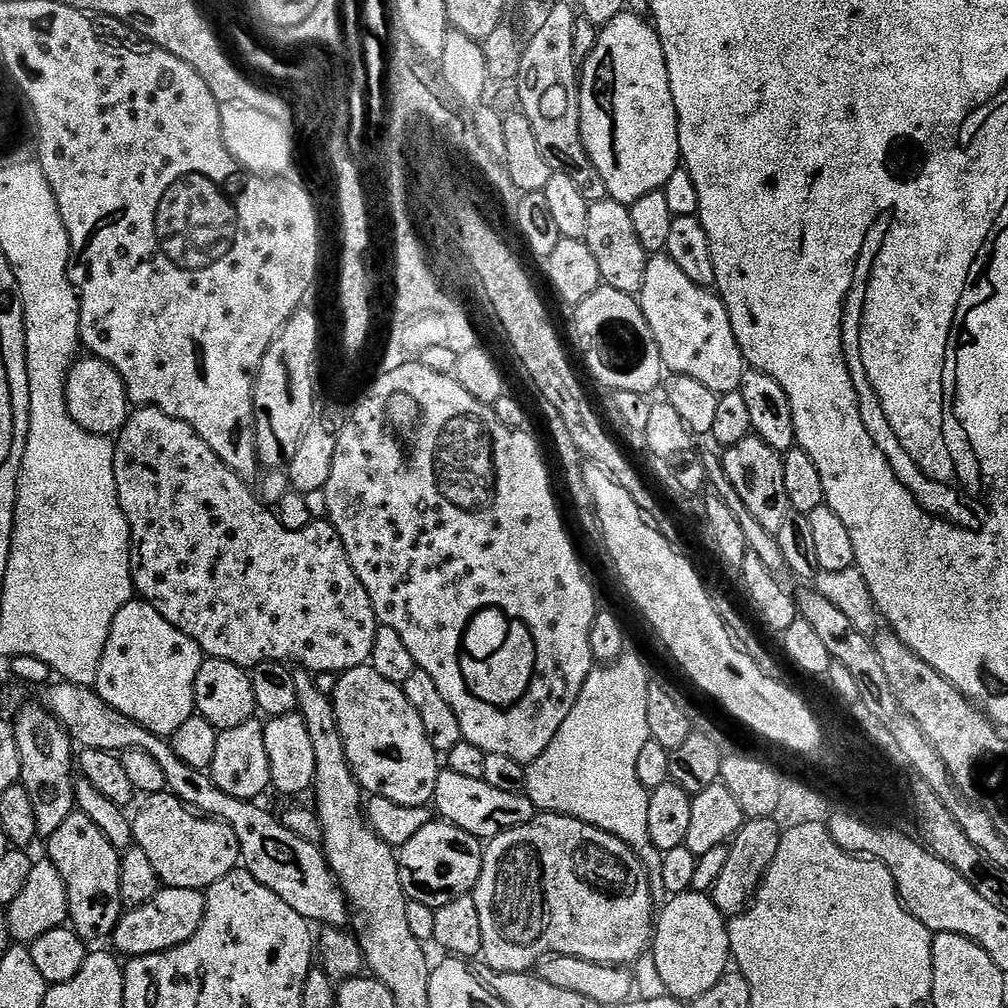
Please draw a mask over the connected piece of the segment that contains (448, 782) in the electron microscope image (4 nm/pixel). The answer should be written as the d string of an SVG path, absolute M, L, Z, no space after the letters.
M451 770L441 771L437 775L432 800L440 811L441 821L459 828L465 837L477 836L480 842L493 840L498 834L508 832L511 828L529 824L538 812L527 795L520 793L519 796L516 792L507 792L504 788L487 784L484 778L463 776Z

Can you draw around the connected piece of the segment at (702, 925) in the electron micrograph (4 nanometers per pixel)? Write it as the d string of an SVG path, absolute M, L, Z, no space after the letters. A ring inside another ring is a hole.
M684 892L681 896L673 896L667 901L668 905L659 912L654 920L654 931L650 936L652 948L652 964L656 967L656 976L664 983L663 991L673 1000L691 1002L696 1000L710 986L714 986L729 971L730 955L728 949L728 930L726 917L712 901L711 895L703 892Z

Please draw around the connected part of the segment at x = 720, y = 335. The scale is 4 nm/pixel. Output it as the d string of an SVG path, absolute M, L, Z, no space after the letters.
M653 255L644 266L644 280L638 289L638 312L650 340L652 335L654 348L656 343L659 363L665 369L668 367L669 373L694 378L694 382L702 382L706 390L717 394L735 392L740 386L742 357L722 315L724 301L700 287L704 286L686 278L667 255Z

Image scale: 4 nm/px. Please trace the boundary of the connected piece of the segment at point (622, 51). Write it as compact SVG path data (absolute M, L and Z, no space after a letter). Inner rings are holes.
M624 10L609 24L603 25L592 53L585 60L583 57L578 72L578 135L599 183L601 180L608 191L605 193L625 206L637 204L643 196L659 193L664 183L678 171L677 149L670 140L668 145L660 129L660 100L656 97L656 84L652 81L652 71L658 68L660 40L656 36L655 27L647 19L644 20Z

